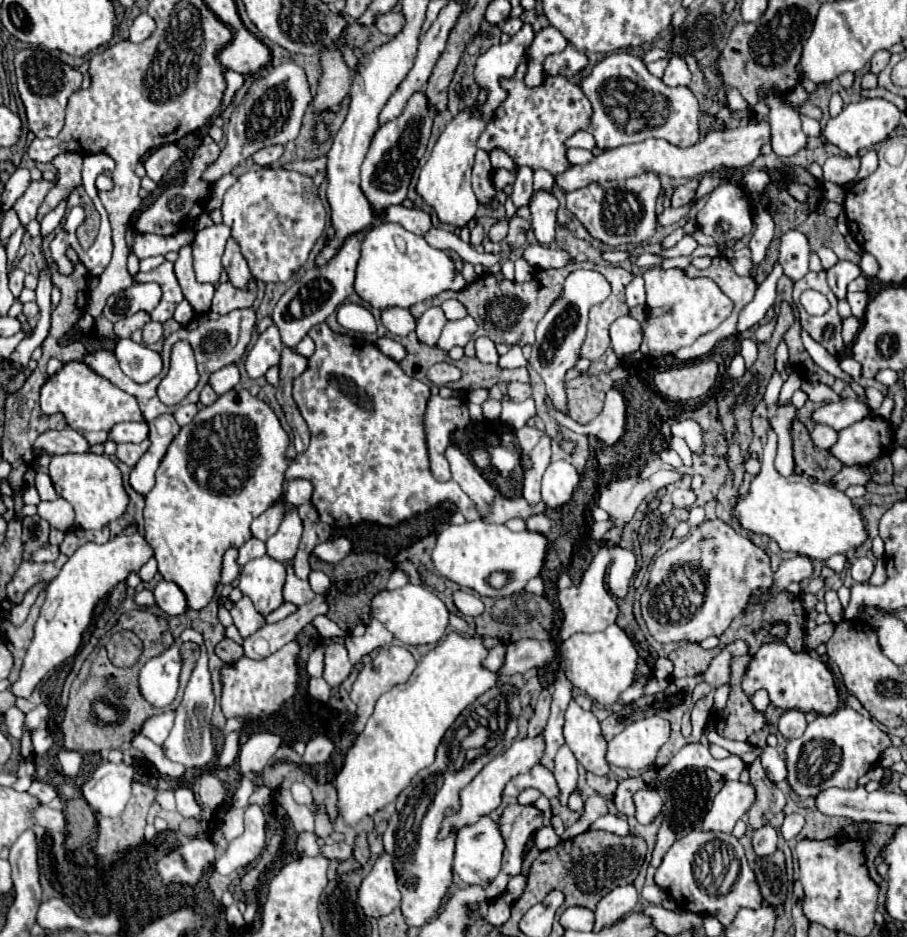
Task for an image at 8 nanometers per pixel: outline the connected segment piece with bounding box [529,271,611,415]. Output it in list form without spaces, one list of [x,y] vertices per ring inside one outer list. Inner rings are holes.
[[[573,271],[563,287],[561,299],[547,311],[547,315],[537,325],[537,341],[533,343],[533,351],[529,357],[529,365],[545,379],[547,397],[555,405],[557,411],[569,415],[567,409],[567,393],[565,393],[565,373],[573,369],[579,361],[579,347],[585,341],[587,331],[587,313],[593,303],[601,303],[609,297],[609,283],[597,271]]]

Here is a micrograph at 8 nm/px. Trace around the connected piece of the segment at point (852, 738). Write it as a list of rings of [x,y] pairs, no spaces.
[[[841,707],[833,715],[817,715],[803,733],[803,737],[789,741],[785,749],[789,785],[803,797],[815,797],[823,789],[841,787],[855,789],[857,779],[877,765],[883,749],[891,745],[885,731],[881,731],[871,719],[863,717],[851,707]]]

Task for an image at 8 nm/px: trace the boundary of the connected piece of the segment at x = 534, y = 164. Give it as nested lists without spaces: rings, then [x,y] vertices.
[[[525,63],[519,65],[513,79],[505,79],[503,87],[507,89],[509,97],[497,109],[497,119],[489,121],[483,135],[479,137],[479,147],[483,151],[503,149],[517,167],[527,165],[531,169],[547,169],[553,177],[561,171],[567,171],[571,163],[567,161],[567,147],[565,141],[575,131],[585,131],[591,121],[591,103],[583,95],[583,91],[565,77],[545,77],[545,81],[529,89],[523,83]]]

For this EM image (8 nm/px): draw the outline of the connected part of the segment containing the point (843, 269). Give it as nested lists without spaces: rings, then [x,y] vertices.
[[[839,261],[835,267],[827,271],[827,281],[835,297],[841,301],[847,297],[847,285],[861,275],[861,269],[851,261]]]

